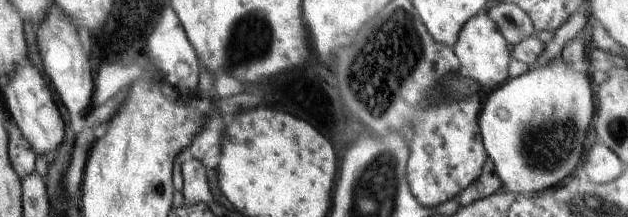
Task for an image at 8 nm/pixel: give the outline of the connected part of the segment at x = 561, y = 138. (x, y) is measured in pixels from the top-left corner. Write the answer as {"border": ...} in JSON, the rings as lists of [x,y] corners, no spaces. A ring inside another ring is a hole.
{"border":[[[561,59],[552,61],[546,67],[534,68],[519,77],[509,77],[503,86],[491,92],[478,117],[484,148],[503,187],[519,194],[534,194],[553,188],[571,177],[571,172],[580,163],[585,134],[596,112],[595,86],[590,73],[575,71]]]}

